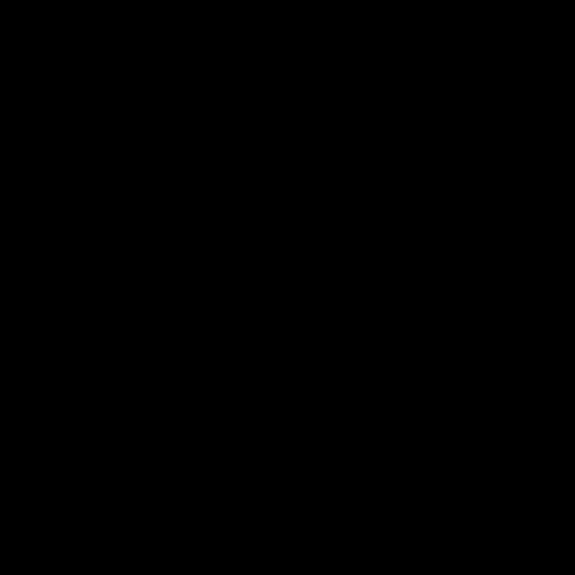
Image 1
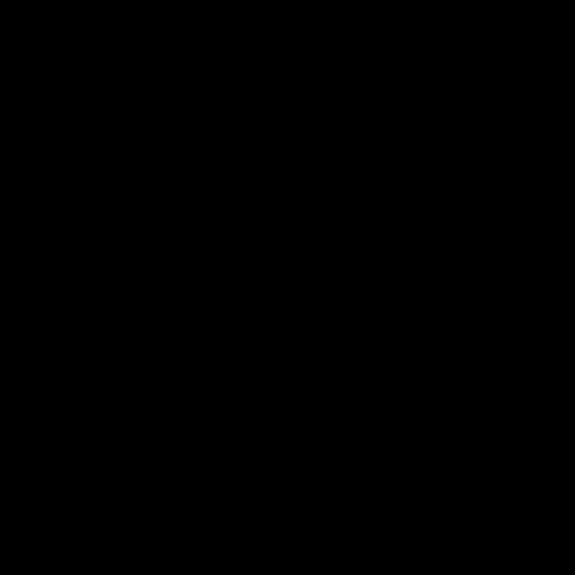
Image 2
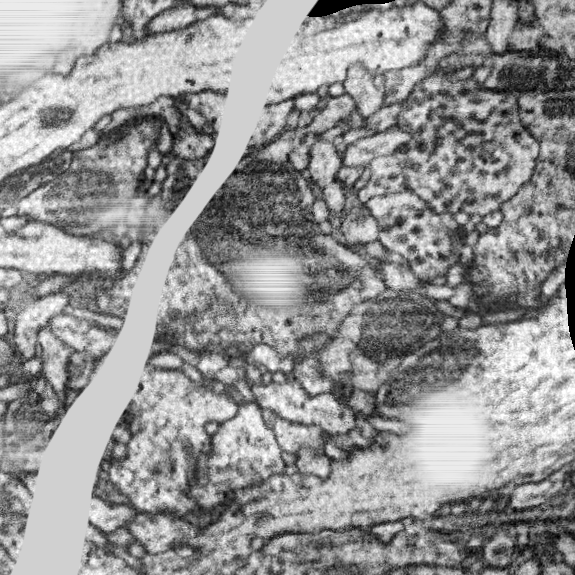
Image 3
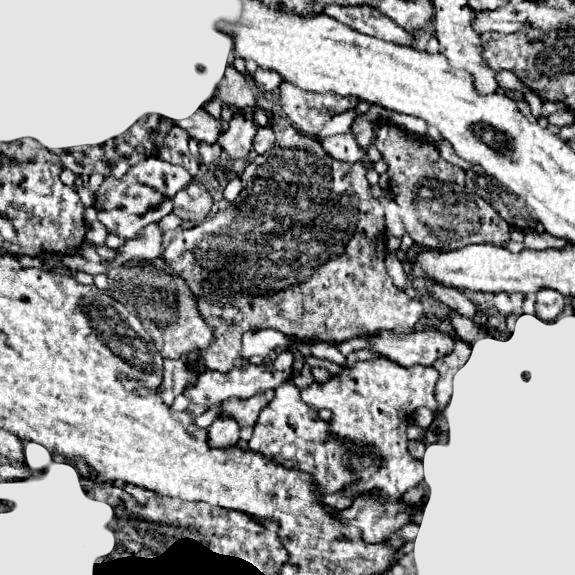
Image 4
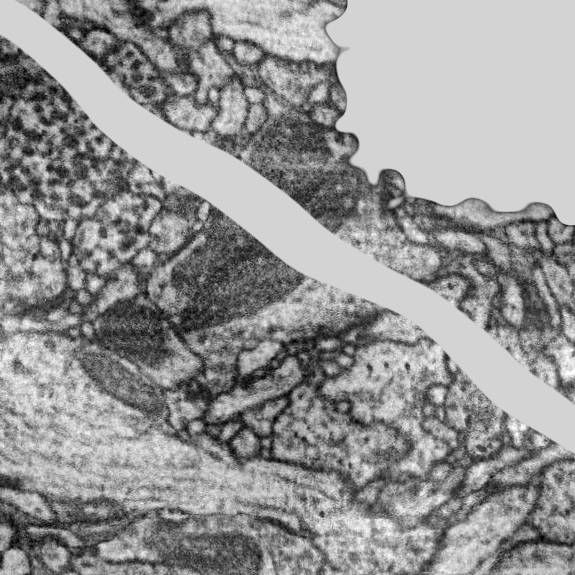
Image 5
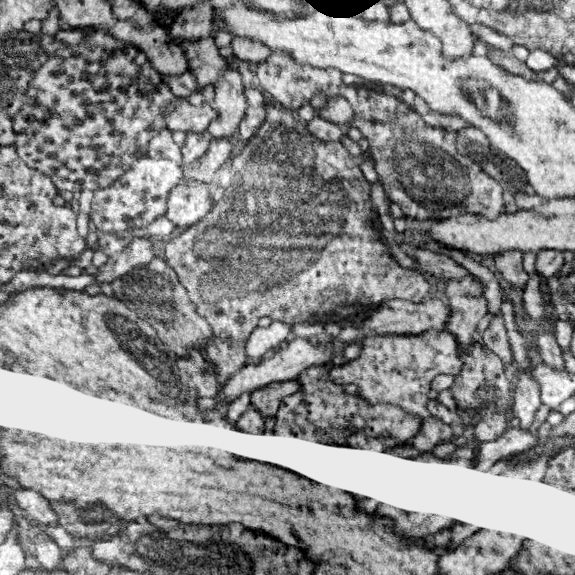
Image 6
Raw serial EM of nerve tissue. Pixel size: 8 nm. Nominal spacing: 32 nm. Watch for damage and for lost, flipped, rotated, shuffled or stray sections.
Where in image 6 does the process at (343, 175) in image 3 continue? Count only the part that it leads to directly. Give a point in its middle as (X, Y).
(196, 146)

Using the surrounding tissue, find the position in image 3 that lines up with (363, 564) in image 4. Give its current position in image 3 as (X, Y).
(162, 574)

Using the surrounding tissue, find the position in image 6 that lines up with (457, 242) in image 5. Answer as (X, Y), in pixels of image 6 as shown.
(444, 268)

